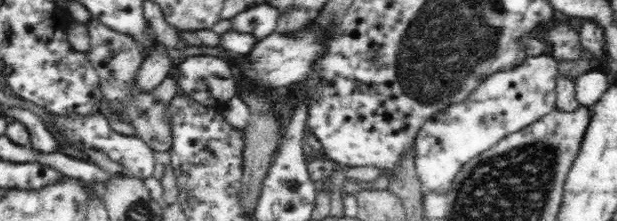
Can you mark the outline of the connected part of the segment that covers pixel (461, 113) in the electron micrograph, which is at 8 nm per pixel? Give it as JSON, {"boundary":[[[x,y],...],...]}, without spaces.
{"boundary":[[[550,54],[528,56],[518,67],[510,71],[491,73],[464,102],[450,105],[444,112],[425,121],[421,131],[417,132],[412,149],[415,157],[415,170],[424,190],[445,193],[450,189],[450,185],[453,185],[454,179],[468,161],[490,149],[508,134],[520,131],[530,122],[544,117],[547,113],[552,113],[556,108],[558,62]]]}

